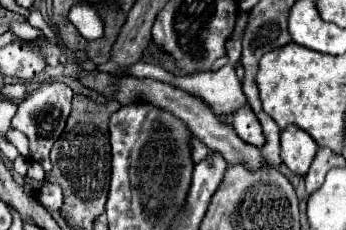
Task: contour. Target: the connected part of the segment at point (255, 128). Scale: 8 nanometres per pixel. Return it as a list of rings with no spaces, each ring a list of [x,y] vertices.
[[[245,104],[245,106],[237,108],[237,112],[233,112],[231,126],[237,132],[237,136],[241,140],[245,140],[247,144],[253,144],[253,146],[263,146],[265,144],[265,136],[261,132],[261,124],[255,118],[255,114],[253,114],[249,104]]]

